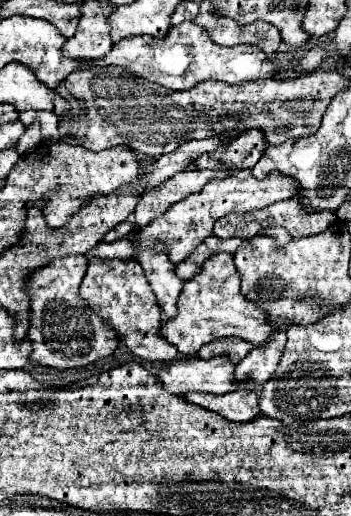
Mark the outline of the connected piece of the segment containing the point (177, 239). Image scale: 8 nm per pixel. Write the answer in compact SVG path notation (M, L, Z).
M237 170L237 174L223 178L223 180L207 182L201 192L191 194L189 198L173 204L161 218L155 218L149 226L139 228L137 238L127 236L117 242L99 242L93 250L89 250L89 254L85 254L85 258L93 260L97 256L99 260L111 260L111 258L133 260L135 246L153 246L157 242L165 242L169 248L171 262L179 264L185 258L189 258L189 254L195 250L195 246L199 246L205 238L209 238L213 234L213 224L219 218L223 218L225 214L229 214L229 212L245 214L245 212L253 212L253 210L265 208L265 206L281 202L281 200L289 200L289 198L299 200L299 194L301 192L299 192L297 182L283 174L271 174L265 180L257 180L251 176L249 170Z

